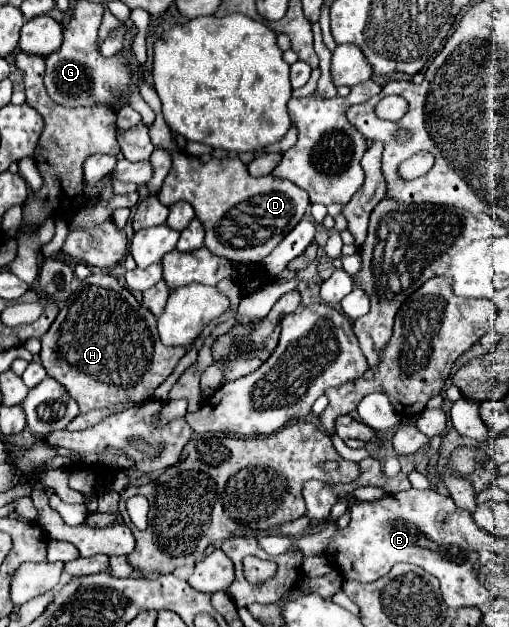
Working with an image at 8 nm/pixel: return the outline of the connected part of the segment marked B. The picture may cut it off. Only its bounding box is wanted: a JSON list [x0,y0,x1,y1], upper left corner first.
[327,488,493,608]

